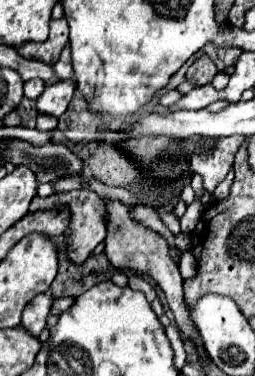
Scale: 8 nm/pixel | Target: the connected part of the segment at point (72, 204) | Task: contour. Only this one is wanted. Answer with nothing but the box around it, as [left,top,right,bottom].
[29,190,107,264]

